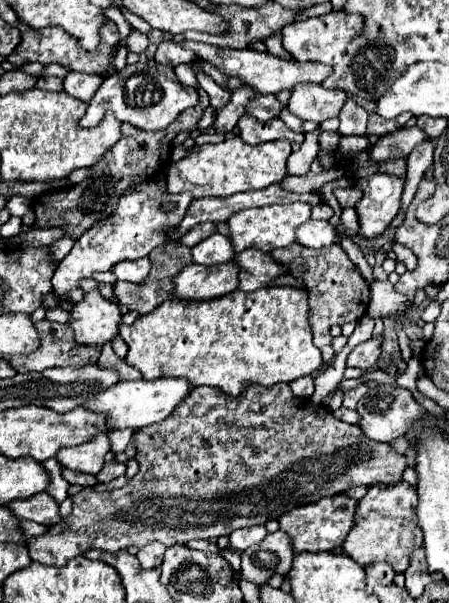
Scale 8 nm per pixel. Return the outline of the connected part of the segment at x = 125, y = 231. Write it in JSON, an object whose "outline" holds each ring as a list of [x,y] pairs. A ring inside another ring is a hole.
{"outline":[[[156,181],[140,183],[132,189],[128,189],[124,193],[124,197],[120,197],[116,213],[110,215],[106,221],[98,221],[96,225],[92,225],[92,229],[88,229],[76,241],[74,249],[62,259],[60,267],[56,269],[56,273],[52,277],[54,297],[60,303],[70,301],[68,293],[72,289],[78,289],[82,279],[92,279],[92,275],[96,271],[110,271],[120,261],[132,261],[132,259],[148,257],[148,253],[154,247],[164,245],[168,241],[164,229],[178,225],[182,221],[186,209],[188,209],[188,203],[186,203],[184,195],[170,195],[166,191],[160,191],[156,187]],[[164,201],[172,201],[180,207],[176,207],[172,213],[162,213],[160,203],[164,203]]]}

